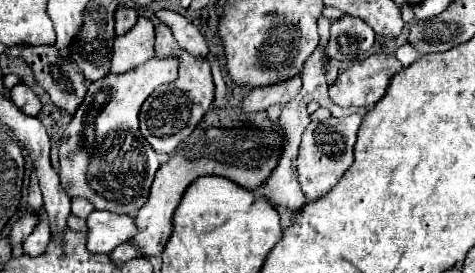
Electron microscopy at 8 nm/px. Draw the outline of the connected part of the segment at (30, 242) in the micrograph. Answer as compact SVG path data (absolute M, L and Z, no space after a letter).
M42 215L40 221L38 221L38 225L34 227L34 233L22 243L24 255L30 255L30 257L42 255L46 251L48 243L50 243L50 227L48 227L44 215Z

